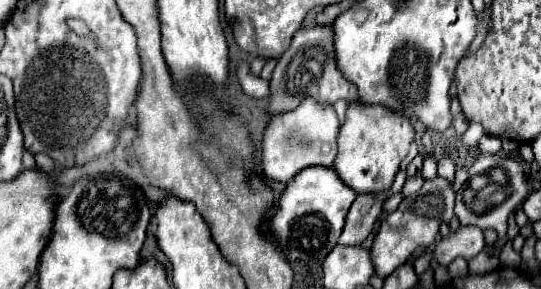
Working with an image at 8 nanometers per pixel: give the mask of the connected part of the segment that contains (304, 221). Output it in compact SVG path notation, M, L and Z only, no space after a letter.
M306 166L288 182L280 196L278 208L270 218L272 236L290 260L320 264L336 246L354 198L356 192L348 188L332 168Z

